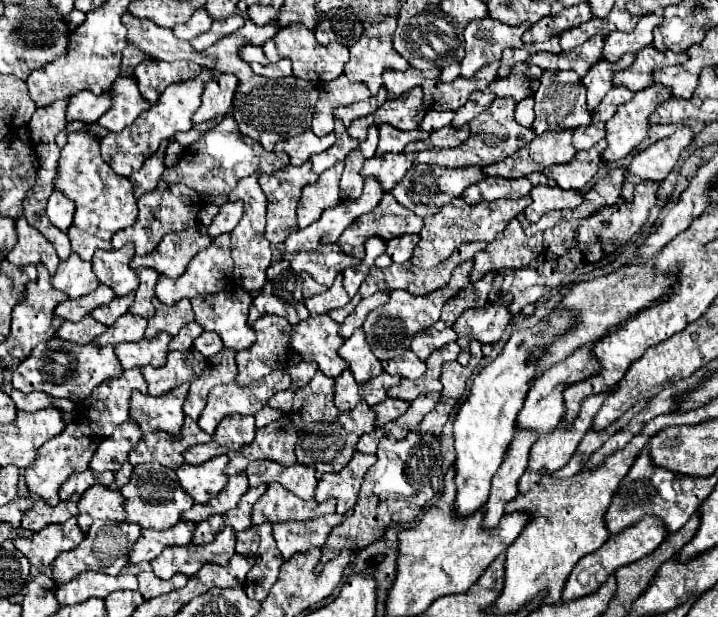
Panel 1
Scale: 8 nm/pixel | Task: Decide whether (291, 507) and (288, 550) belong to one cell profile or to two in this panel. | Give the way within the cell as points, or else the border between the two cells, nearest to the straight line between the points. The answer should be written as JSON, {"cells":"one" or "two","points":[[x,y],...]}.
{"cells":"two","points":[[272,526],[276,524],[283,524],[287,521],[291,522],[315,520],[317,517],[326,516],[328,514],[333,514],[336,512]]}

